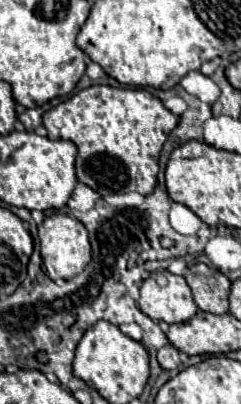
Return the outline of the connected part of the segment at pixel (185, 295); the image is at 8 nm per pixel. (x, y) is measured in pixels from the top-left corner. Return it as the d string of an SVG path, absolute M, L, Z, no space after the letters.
M168 270L154 272L144 280L144 284L140 286L138 308L148 318L156 322L164 320L168 324L186 322L198 310L184 276L170 274Z

